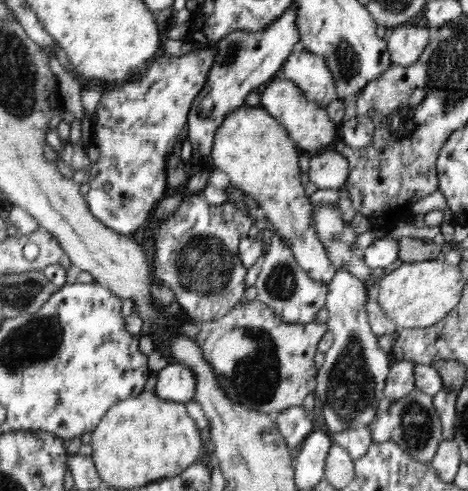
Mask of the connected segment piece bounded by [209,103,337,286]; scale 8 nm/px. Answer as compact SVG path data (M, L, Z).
M244 103L224 117L219 128L216 129L212 150L209 155L212 156L216 168L228 174L232 185L240 189L245 195L256 200L260 212L264 214L264 218L266 217L267 222L277 230L277 234L280 234L280 237L288 242L294 253L295 260L304 269L308 277L313 281L322 282L322 284L328 286L337 269L332 265L324 245L318 241L316 227L312 223L312 220L314 220L312 219L312 216L314 216L314 204L310 202L310 198L305 196L304 186L300 181L301 172L298 163L300 162L298 159L300 154L300 149L290 140L286 129L264 107L260 104L251 106Z

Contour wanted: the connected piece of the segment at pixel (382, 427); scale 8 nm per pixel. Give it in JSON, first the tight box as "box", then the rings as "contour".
{"box":[371,388,442,462],"contour":[[[416,388],[407,395],[391,402],[389,408],[378,415],[371,429],[374,443],[395,442],[406,454],[420,462],[431,461],[442,438],[440,415],[433,403],[433,397]]]}

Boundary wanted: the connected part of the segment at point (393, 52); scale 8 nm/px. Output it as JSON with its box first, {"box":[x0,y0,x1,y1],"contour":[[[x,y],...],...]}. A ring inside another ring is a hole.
{"box":[387,28,428,66],"contour":[[[394,28],[394,32],[389,32],[387,41],[391,64],[410,66],[420,58],[428,41],[426,28]]]}

